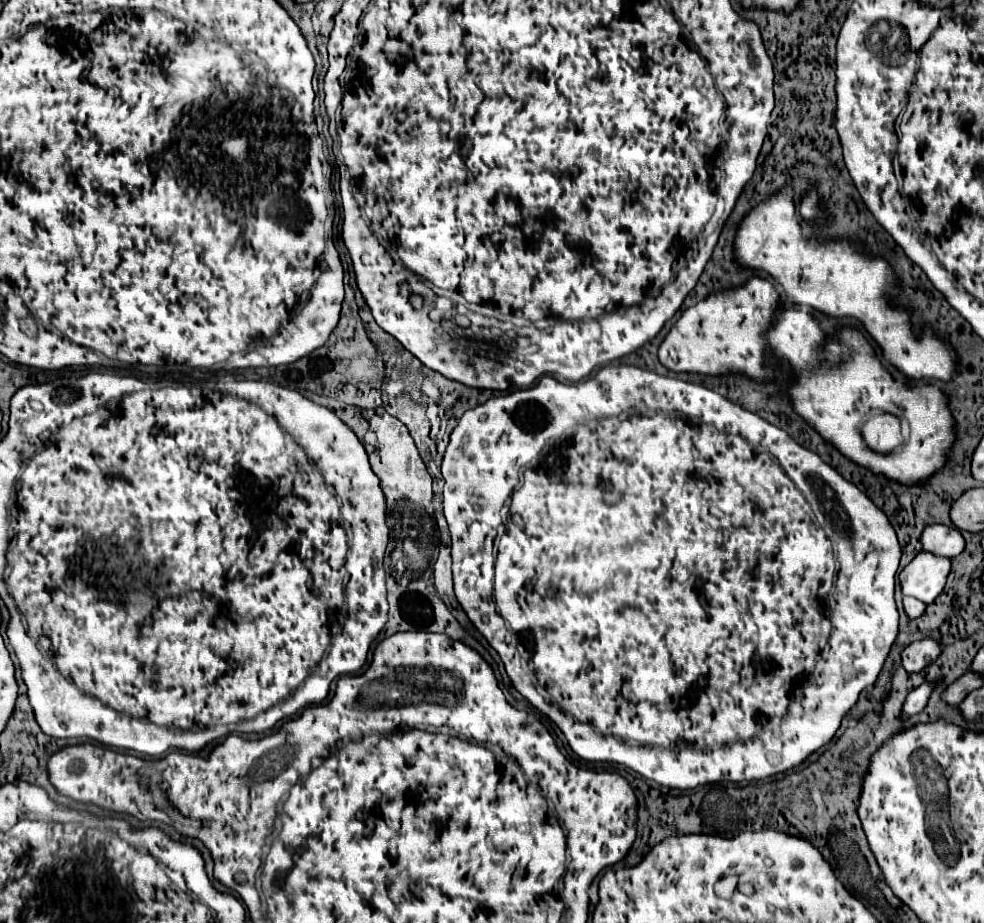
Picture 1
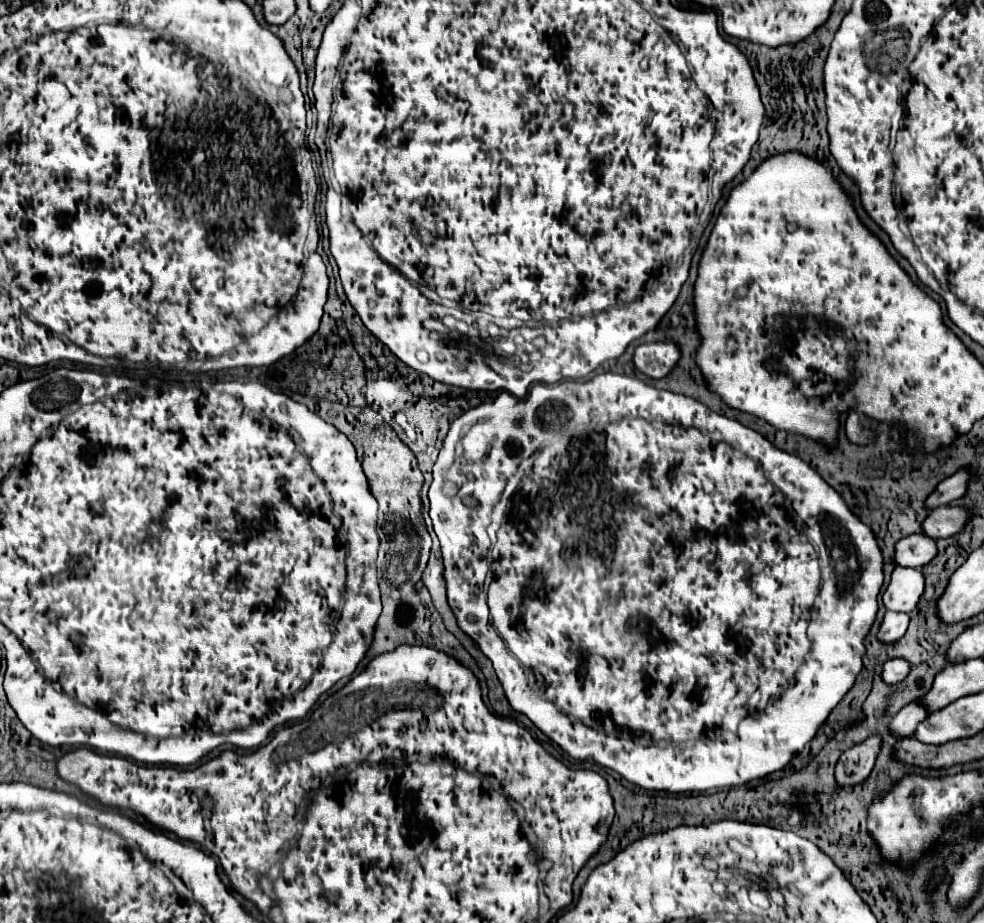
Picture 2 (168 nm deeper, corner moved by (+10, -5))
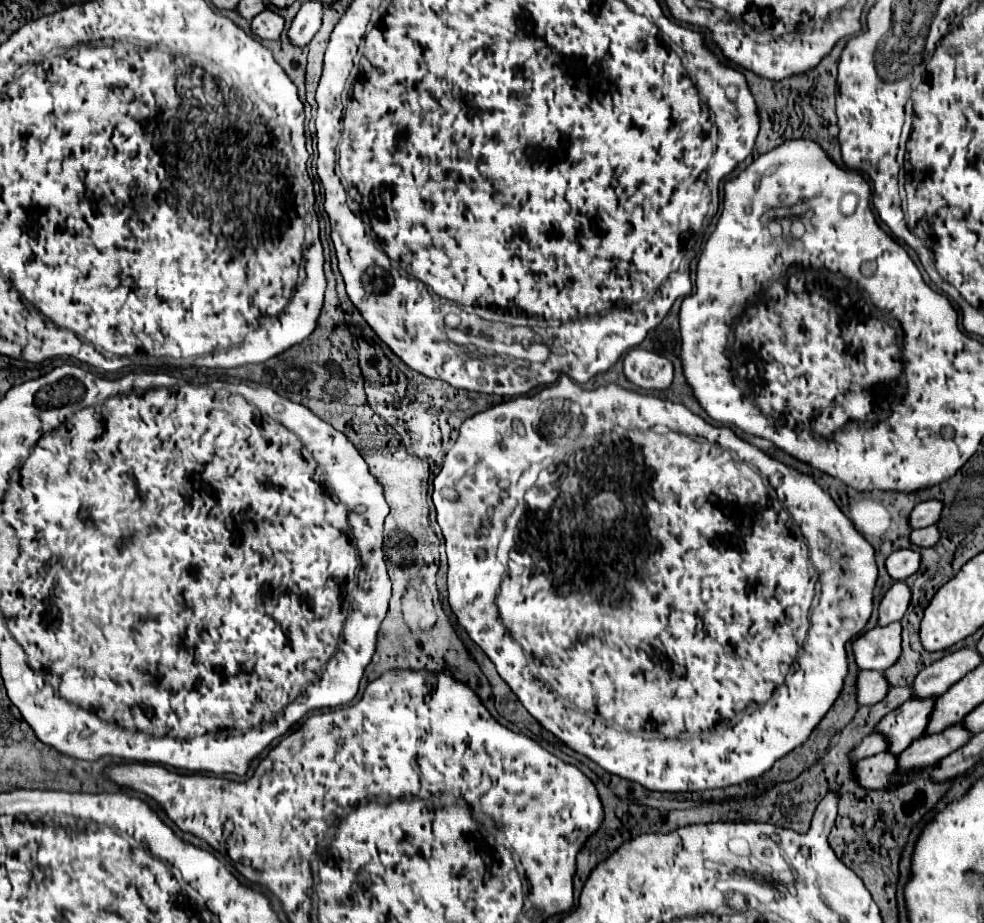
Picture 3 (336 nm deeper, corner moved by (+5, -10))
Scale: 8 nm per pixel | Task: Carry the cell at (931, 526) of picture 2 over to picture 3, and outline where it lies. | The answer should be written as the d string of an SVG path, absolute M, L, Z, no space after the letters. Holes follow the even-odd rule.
M937 524L933 526L927 526L927 528L919 528L911 534L911 540L921 546L921 548L929 548L929 546L935 546L939 540L941 540L941 532L937 528Z

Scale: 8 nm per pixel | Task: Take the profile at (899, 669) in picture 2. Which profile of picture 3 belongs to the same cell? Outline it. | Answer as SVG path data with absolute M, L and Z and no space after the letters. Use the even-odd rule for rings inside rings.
M861 670L859 678L857 678L857 702L861 706L875 704L887 696L889 688L891 686L889 686L887 678L883 676L883 672Z

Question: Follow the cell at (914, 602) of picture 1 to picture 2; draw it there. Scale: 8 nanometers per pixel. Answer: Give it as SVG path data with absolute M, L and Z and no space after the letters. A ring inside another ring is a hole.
M886 611L882 623L880 623L880 629L876 633L878 641L884 643L884 645L890 645L890 643L896 643L908 629L908 615L906 613L894 613L894 611Z

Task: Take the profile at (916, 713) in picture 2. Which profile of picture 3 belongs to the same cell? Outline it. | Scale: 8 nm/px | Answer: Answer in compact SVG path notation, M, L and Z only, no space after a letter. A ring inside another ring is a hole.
M873 732L869 734L867 738L863 738L863 742L857 746L857 750L851 754L853 760L861 760L861 758L869 758L873 754L879 754L879 752L887 752L889 748L889 738L885 734L879 734L879 732Z

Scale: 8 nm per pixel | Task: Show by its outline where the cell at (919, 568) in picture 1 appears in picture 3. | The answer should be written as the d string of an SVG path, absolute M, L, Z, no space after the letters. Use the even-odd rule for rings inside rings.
M895 582L879 604L879 626L899 622L911 604L911 588L907 582Z

